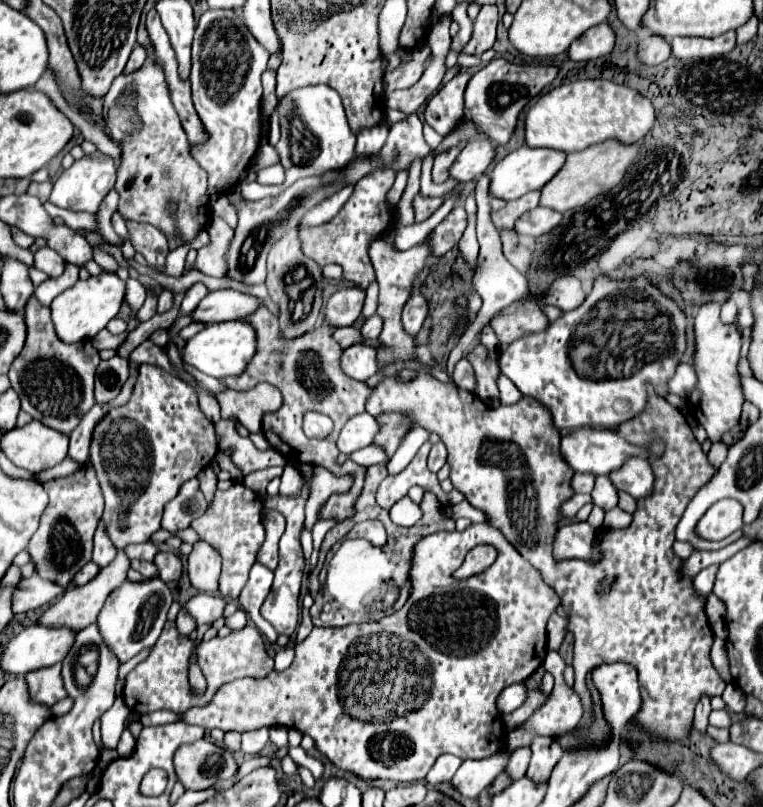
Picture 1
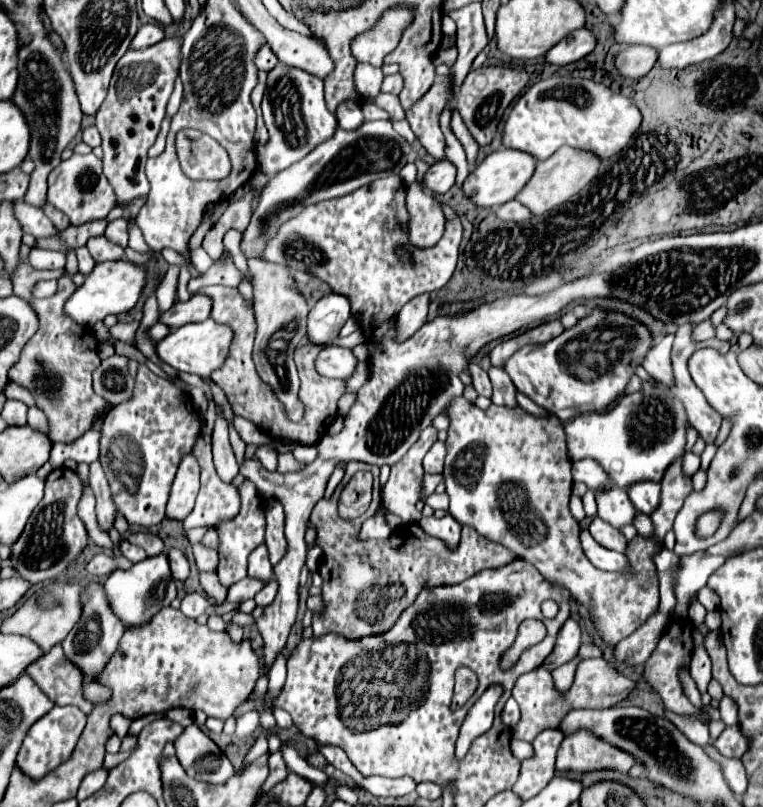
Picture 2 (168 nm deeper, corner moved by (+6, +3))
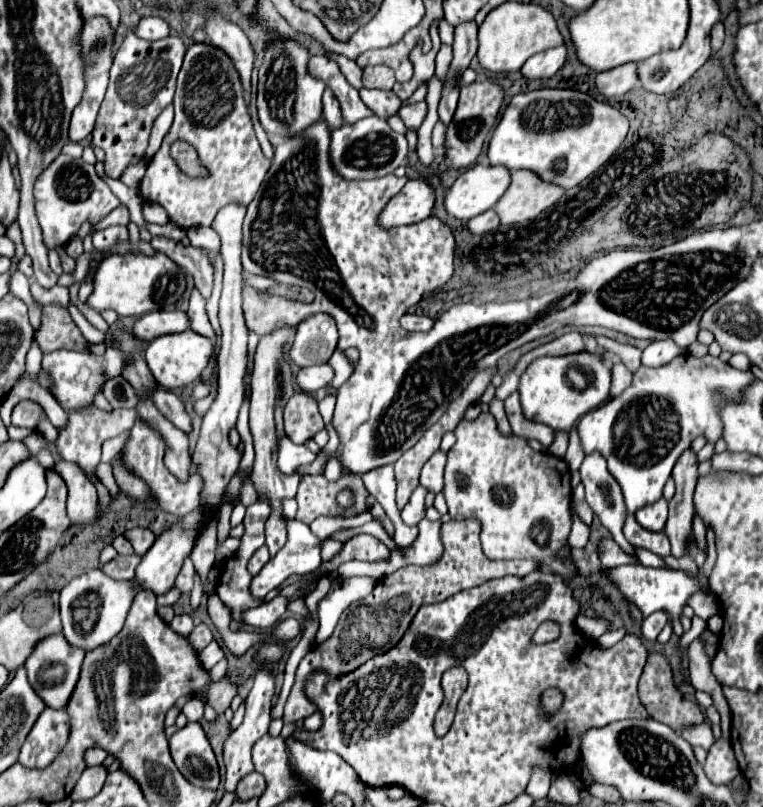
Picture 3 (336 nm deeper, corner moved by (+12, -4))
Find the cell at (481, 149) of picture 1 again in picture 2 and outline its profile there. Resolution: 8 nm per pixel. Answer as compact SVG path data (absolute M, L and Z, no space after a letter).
M447 159L437 161L425 173L423 187L429 187L435 193L445 193L455 185L455 175L457 175L457 169L455 169L455 165L451 165L451 161L447 161Z

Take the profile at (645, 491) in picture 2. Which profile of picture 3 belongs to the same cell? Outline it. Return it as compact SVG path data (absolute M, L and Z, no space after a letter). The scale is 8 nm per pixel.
M659 500L651 506L645 506L641 508L637 514L635 514L637 522L645 528L645 530L651 530L651 532L661 532L665 528L665 520L667 520L667 500Z

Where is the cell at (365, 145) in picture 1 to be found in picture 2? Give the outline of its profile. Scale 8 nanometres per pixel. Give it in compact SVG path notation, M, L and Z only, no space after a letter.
M347 101L347 103L341 103L339 109L337 109L337 123L341 129L345 131L351 131L351 129L359 129L359 125L363 125L363 113L361 113L361 107Z

